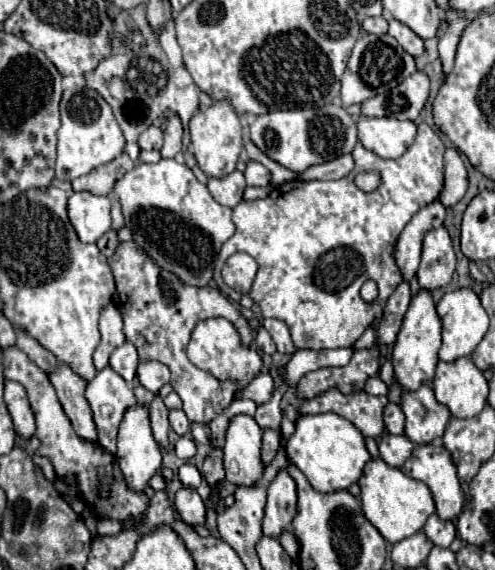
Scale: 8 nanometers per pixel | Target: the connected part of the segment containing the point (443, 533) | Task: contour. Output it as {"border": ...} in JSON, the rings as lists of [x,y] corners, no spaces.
{"border":[[[431,514],[423,532],[427,534],[427,538],[435,544],[435,546],[441,546],[441,548],[449,548],[449,544],[455,540],[457,536],[457,530],[453,526],[451,520],[439,520],[437,514]]]}

